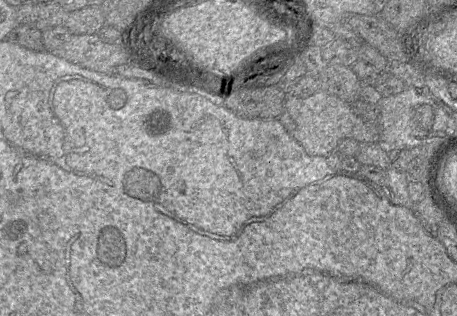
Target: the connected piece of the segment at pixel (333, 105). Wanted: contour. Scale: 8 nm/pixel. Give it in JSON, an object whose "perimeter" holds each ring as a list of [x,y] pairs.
{"perimeter":[[[322,89],[307,98],[287,94],[279,120],[286,131],[311,156],[327,157],[337,149],[339,142],[345,138],[355,139],[359,143],[379,142],[376,123],[364,120],[353,112],[350,103]]]}

